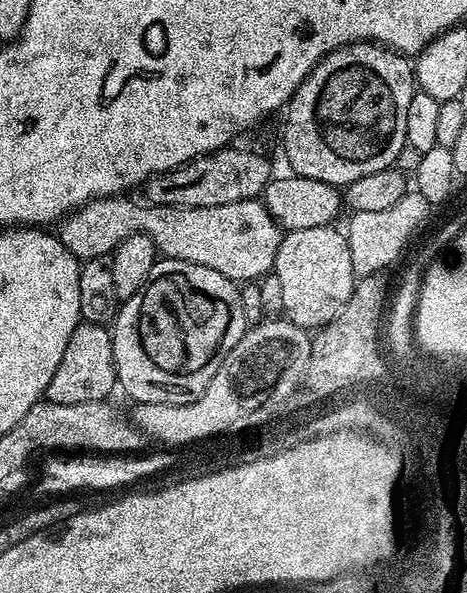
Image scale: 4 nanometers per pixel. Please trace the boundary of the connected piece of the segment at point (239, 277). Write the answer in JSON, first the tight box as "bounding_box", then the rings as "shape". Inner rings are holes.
{"bounding_box":[59,195,283,285],"shape":[[[108,195],[105,199],[92,199],[89,203],[83,203],[70,211],[59,223],[61,244],[78,261],[102,259],[112,256],[127,237],[142,234],[151,237],[151,241],[164,258],[207,265],[207,269],[215,269],[215,273],[223,273],[223,277],[232,279],[238,285],[260,280],[272,272],[283,232],[260,198],[231,201],[231,205],[211,205],[210,207],[158,207],[156,205],[140,207],[139,204],[125,198],[129,197]]]}

